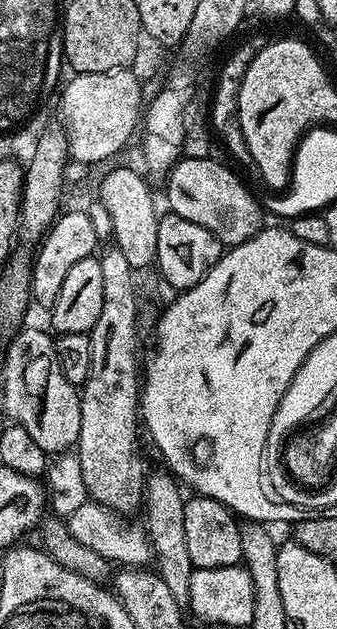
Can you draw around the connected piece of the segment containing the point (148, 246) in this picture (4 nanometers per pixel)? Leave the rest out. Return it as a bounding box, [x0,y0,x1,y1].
[98,165,160,272]

